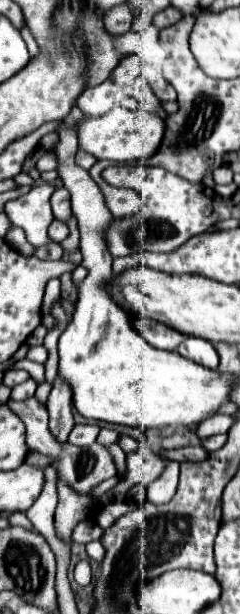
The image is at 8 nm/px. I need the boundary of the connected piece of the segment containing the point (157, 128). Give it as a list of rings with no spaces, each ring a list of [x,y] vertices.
[[[115,107],[101,117],[89,117],[79,123],[79,147],[91,153],[95,159],[127,161],[127,163],[145,161],[157,153],[163,135],[165,135],[165,121],[141,109],[129,111],[123,107]]]

